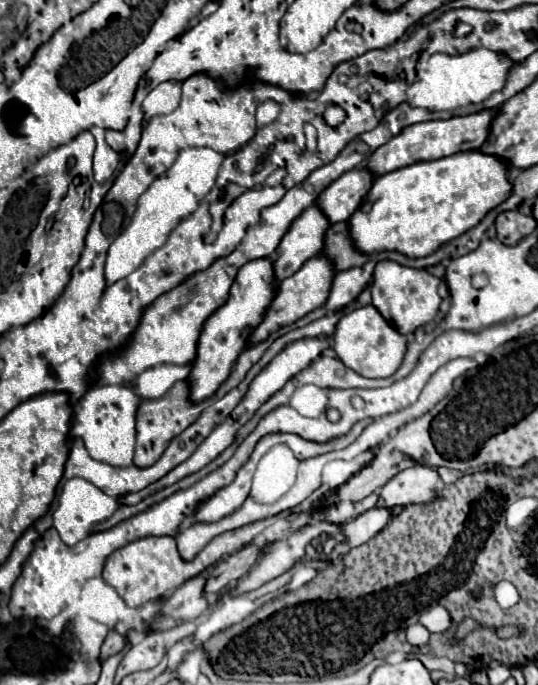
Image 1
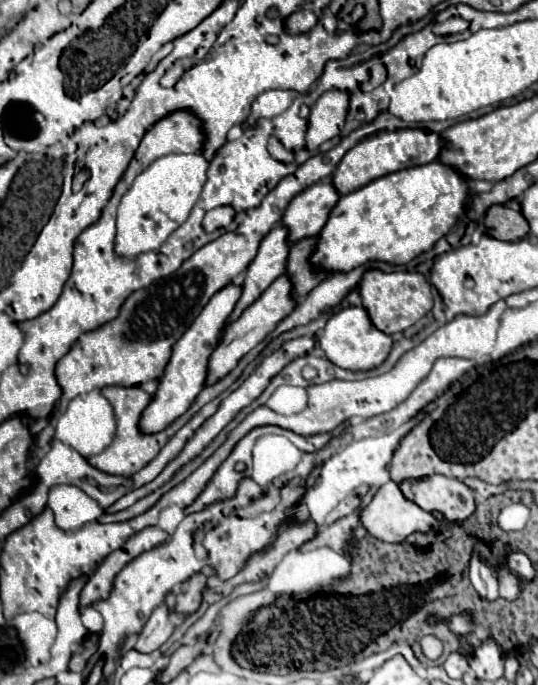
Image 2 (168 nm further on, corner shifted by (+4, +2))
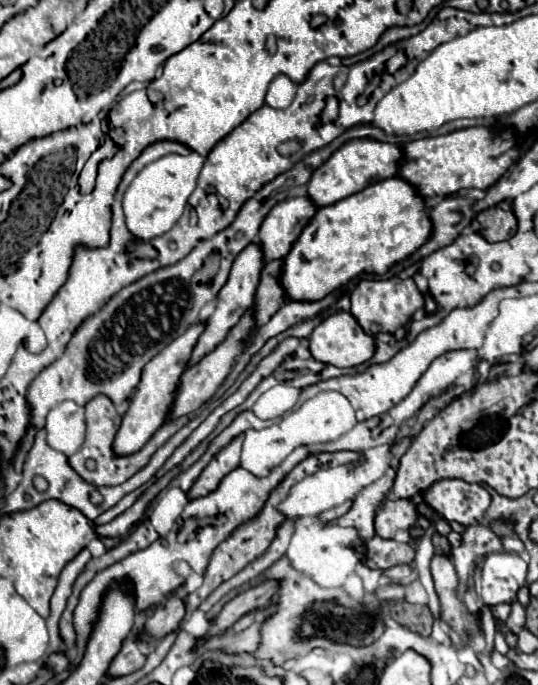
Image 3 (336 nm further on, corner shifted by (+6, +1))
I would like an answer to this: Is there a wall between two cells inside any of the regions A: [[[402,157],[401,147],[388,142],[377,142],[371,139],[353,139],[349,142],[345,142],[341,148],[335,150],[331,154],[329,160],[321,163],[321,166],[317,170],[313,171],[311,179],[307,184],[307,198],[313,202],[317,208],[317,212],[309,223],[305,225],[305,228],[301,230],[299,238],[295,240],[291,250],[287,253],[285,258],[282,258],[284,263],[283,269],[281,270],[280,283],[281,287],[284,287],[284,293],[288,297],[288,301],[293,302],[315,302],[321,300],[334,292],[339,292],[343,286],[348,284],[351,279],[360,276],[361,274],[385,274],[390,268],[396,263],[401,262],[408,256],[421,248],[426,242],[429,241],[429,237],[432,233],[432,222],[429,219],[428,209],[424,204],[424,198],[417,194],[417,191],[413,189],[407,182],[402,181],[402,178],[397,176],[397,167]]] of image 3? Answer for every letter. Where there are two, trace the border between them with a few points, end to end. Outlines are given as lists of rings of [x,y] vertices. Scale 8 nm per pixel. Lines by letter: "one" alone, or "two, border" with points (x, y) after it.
A: two, border (396, 175), (375, 181), (351, 195), (317, 208)

